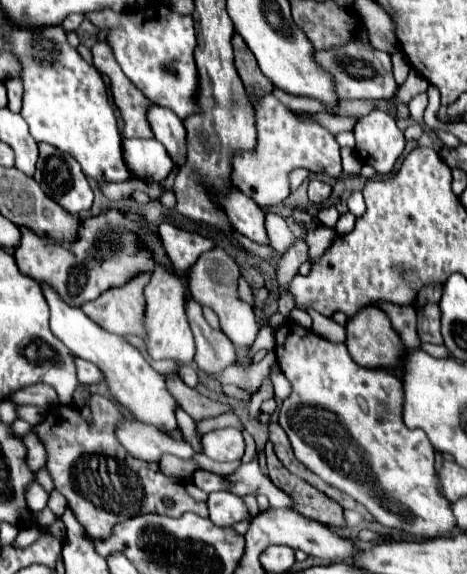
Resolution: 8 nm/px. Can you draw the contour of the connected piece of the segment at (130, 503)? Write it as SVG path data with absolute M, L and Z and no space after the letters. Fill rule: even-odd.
M92 395L88 407L94 415L94 425L86 425L80 411L70 405L58 405L44 415L44 421L34 427L34 433L46 445L48 461L46 467L54 479L54 487L66 497L68 505L76 513L78 521L94 539L106 539L112 535L114 525L144 513L158 513L168 517L180 517L182 513L196 513L208 517L208 509L194 501L178 477L162 475L158 463L136 461L120 443L116 441L112 429L122 417L118 407L100 395ZM162 499L174 499L174 507L164 507ZM122 507L122 515L120 515Z

